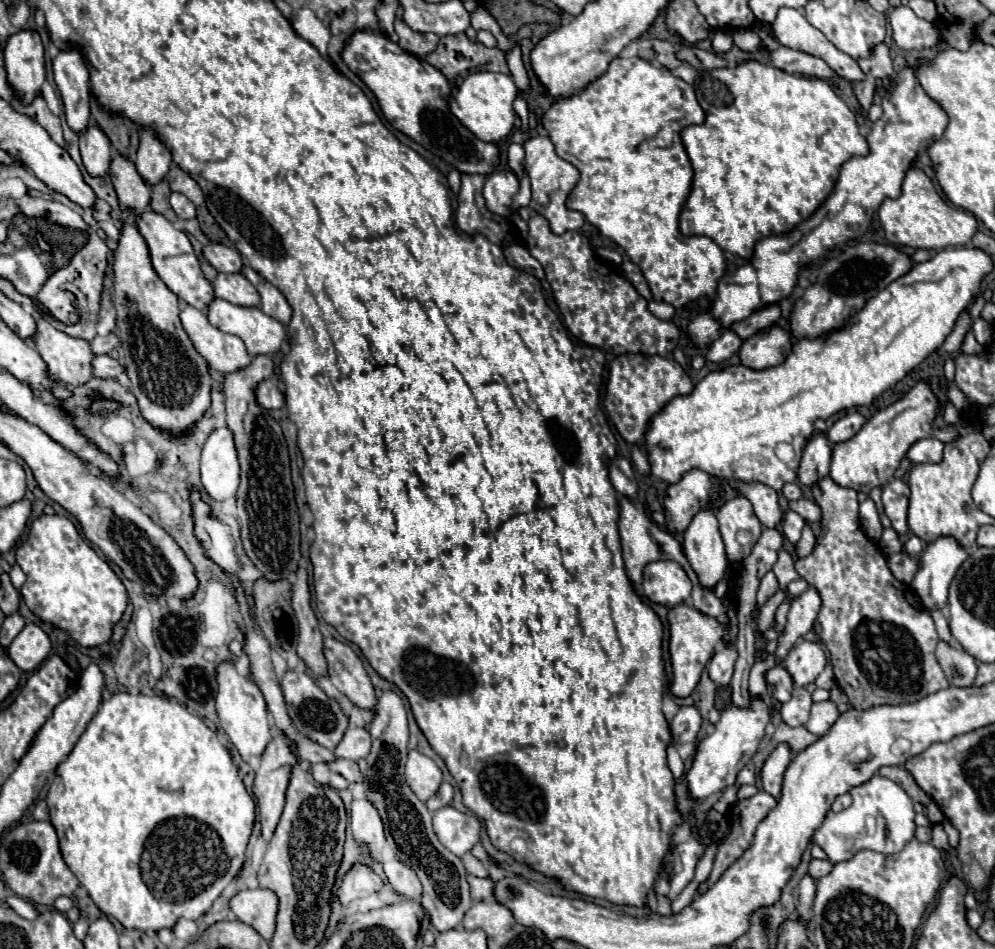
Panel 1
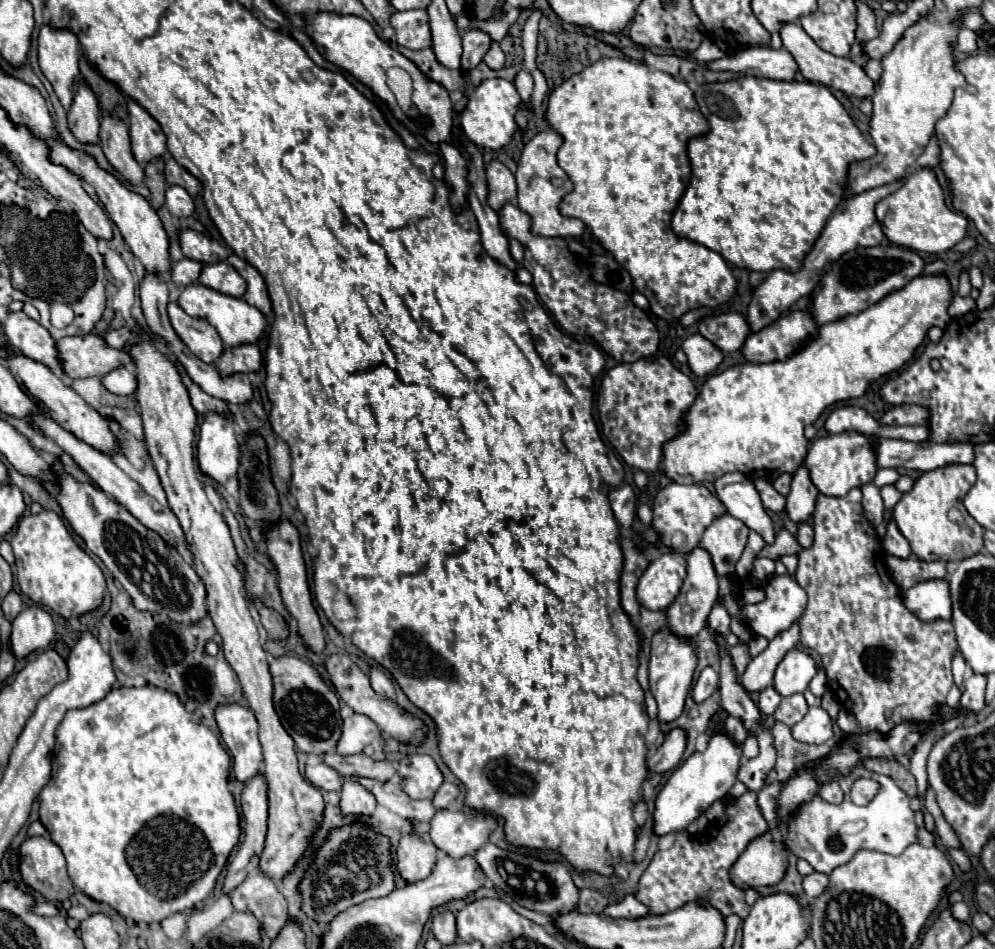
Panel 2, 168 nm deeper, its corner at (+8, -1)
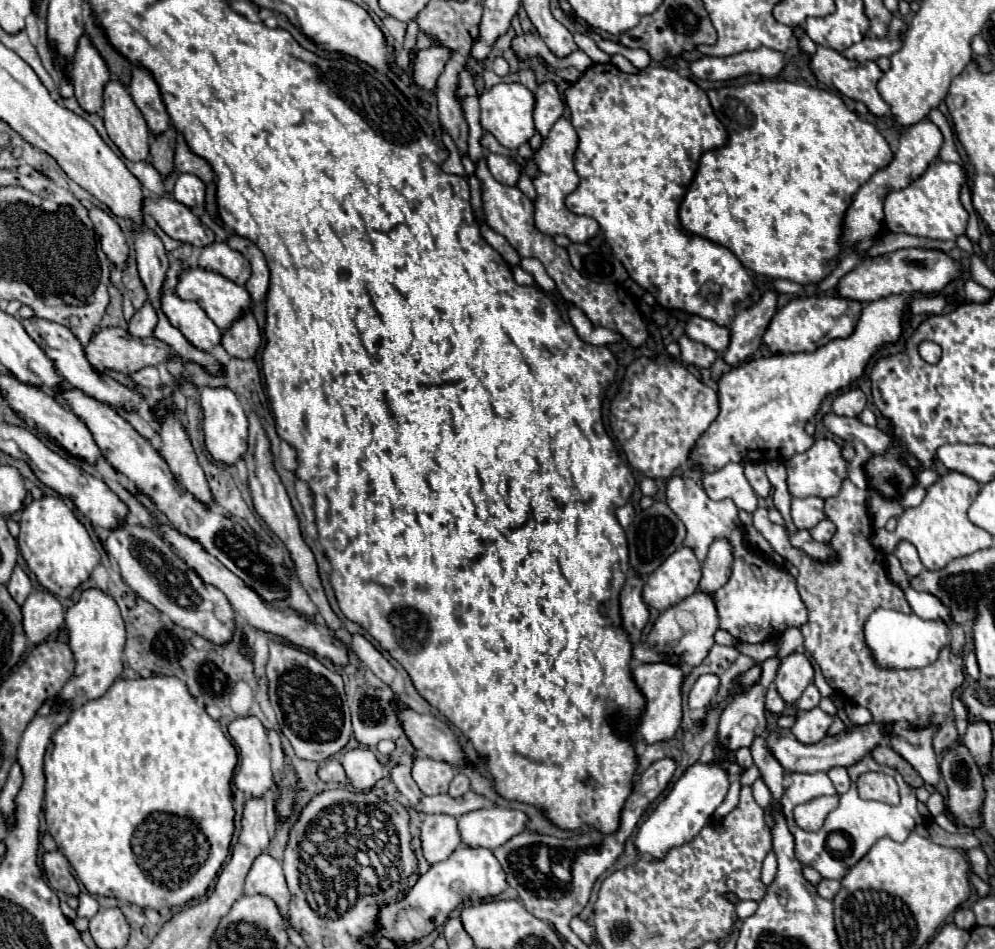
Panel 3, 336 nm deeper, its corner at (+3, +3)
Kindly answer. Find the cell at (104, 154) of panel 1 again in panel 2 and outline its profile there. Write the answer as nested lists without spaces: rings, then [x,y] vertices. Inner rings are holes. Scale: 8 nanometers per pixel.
[[[80,80],[80,86],[68,110],[68,124],[80,142],[98,142],[100,114],[102,110],[98,106],[98,96],[86,80]]]

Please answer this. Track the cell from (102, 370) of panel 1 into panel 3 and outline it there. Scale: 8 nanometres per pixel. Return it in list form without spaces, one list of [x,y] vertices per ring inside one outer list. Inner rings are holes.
[[[147,366],[139,372],[133,372],[131,374],[131,380],[139,386],[145,386],[145,388],[161,388],[161,380],[159,380],[159,372],[155,366]]]

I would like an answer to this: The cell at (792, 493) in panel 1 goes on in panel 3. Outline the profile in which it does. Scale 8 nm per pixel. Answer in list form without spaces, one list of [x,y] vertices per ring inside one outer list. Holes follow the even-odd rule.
[[[829,438],[815,440],[815,444],[807,452],[801,452],[801,454],[789,458],[785,462],[785,468],[787,468],[787,486],[795,498],[837,496],[843,486],[843,480],[849,476],[849,460],[843,458],[841,446]]]

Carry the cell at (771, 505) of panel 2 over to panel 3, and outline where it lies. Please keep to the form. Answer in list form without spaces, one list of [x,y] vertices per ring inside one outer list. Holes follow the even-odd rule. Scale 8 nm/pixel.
[[[745,462],[745,476],[747,476],[747,480],[753,486],[757,496],[761,496],[761,498],[771,496],[771,482],[769,482],[769,478],[765,474],[765,466],[763,464]]]

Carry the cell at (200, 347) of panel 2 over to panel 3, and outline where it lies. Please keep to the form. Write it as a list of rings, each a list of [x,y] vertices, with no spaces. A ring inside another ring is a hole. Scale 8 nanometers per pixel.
[[[165,292],[161,298],[161,308],[169,322],[179,328],[195,348],[209,352],[213,346],[221,344],[223,332],[213,324],[213,320],[197,302],[187,302],[173,292]]]

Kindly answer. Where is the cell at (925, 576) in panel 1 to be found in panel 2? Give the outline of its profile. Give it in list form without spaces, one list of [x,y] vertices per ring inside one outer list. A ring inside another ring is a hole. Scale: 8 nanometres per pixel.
[[[926,580],[904,592],[906,608],[922,622],[950,620],[952,602],[946,580]]]

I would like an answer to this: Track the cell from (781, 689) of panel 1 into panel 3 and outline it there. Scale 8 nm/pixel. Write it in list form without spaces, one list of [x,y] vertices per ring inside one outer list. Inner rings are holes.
[[[767,692],[767,698],[765,698],[765,708],[771,710],[773,714],[781,714],[785,710],[785,702],[783,698],[779,696],[779,692]]]

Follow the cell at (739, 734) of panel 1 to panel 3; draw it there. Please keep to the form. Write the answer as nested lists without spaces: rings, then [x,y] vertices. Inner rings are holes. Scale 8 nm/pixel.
[[[695,762],[673,784],[673,788],[669,790],[665,800],[661,800],[659,806],[655,808],[655,812],[641,824],[641,828],[635,836],[637,850],[641,854],[661,858],[661,856],[665,856],[665,852],[669,848],[689,842],[709,822],[715,808],[723,802],[727,790],[729,790],[729,776],[727,776],[727,770],[719,762],[709,762],[709,764]]]

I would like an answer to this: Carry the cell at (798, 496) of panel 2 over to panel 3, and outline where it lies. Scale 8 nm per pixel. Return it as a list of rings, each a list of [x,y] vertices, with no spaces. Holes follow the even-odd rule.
[[[819,496],[791,498],[791,516],[797,528],[813,528],[813,524],[825,518],[823,498]]]

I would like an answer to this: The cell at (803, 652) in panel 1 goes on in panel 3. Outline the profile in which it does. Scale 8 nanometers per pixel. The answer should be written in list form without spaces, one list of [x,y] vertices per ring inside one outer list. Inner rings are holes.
[[[789,654],[781,660],[775,676],[775,688],[787,704],[795,704],[801,692],[813,682],[813,666],[805,654]]]

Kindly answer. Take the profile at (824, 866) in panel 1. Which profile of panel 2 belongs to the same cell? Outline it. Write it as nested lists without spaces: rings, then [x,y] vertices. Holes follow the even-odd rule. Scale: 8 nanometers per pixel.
[[[812,872],[810,876],[804,876],[802,886],[804,886],[804,892],[808,898],[816,898],[828,886],[828,876],[820,874],[820,872]]]

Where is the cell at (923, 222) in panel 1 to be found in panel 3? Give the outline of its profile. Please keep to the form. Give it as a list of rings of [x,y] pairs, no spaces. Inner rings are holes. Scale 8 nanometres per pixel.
[[[935,160],[927,172],[903,190],[889,192],[885,198],[885,222],[891,232],[903,232],[927,240],[957,240],[965,234],[969,214],[961,206],[959,188],[965,182],[965,172],[959,164]]]

